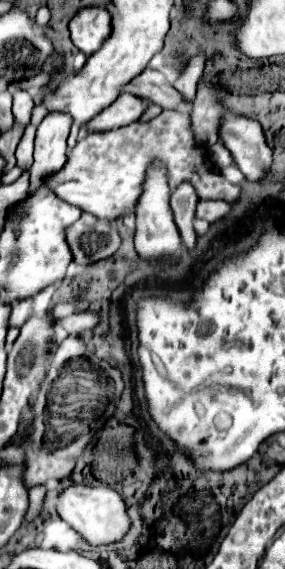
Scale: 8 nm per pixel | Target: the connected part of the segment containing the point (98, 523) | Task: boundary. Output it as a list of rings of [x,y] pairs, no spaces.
[[[72,484],[64,488],[58,494],[58,504],[56,512],[62,520],[66,520],[86,542],[92,546],[100,544],[110,544],[120,540],[128,528],[130,528],[130,518],[126,516],[126,506],[124,500],[120,498],[118,492],[114,492],[108,486],[86,486],[86,484]]]

